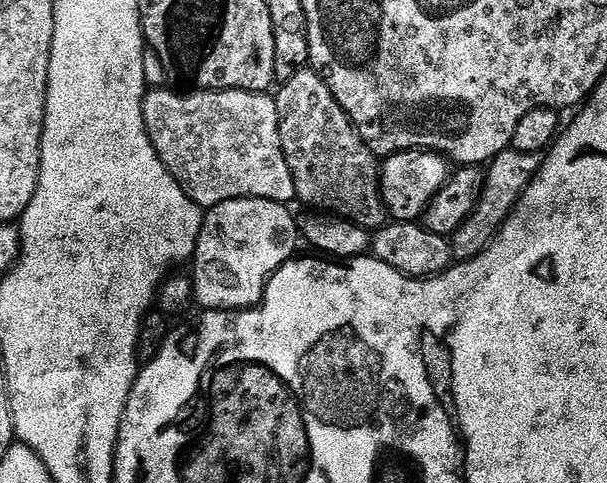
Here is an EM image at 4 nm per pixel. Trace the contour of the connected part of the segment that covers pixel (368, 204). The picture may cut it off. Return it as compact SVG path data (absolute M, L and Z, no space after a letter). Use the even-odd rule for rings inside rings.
M313 70L296 73L296 80L288 88L279 87L276 92L278 102L278 129L284 136L282 149L288 162L288 170L294 179L296 197L314 210L342 216L353 224L367 230L377 230L387 223L388 213L382 203L382 182L380 179L380 160L371 152L370 145L362 141L354 123L346 117L346 112L336 102L332 90Z

